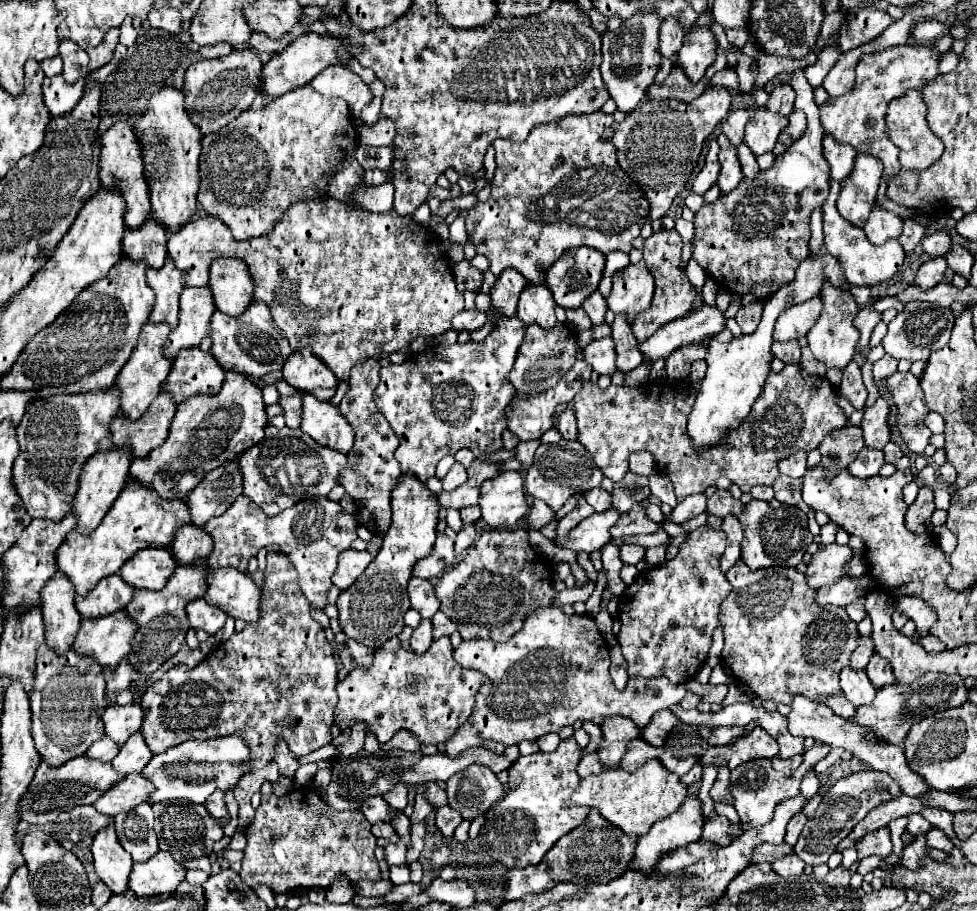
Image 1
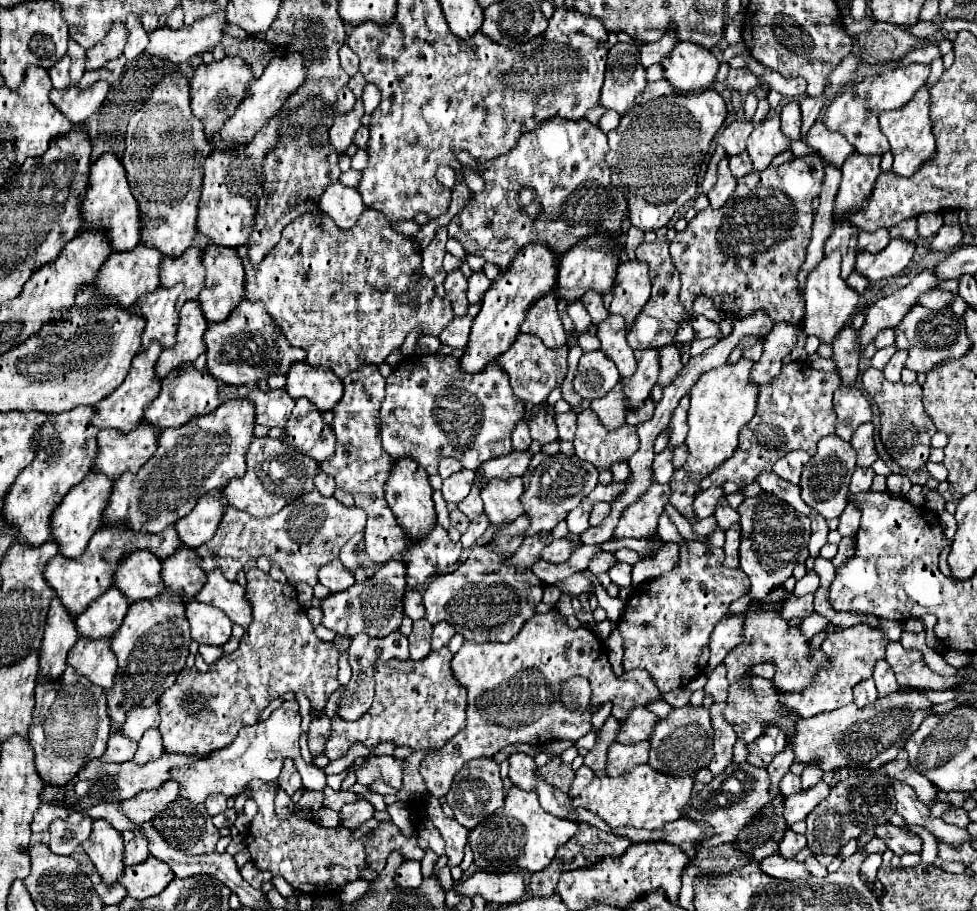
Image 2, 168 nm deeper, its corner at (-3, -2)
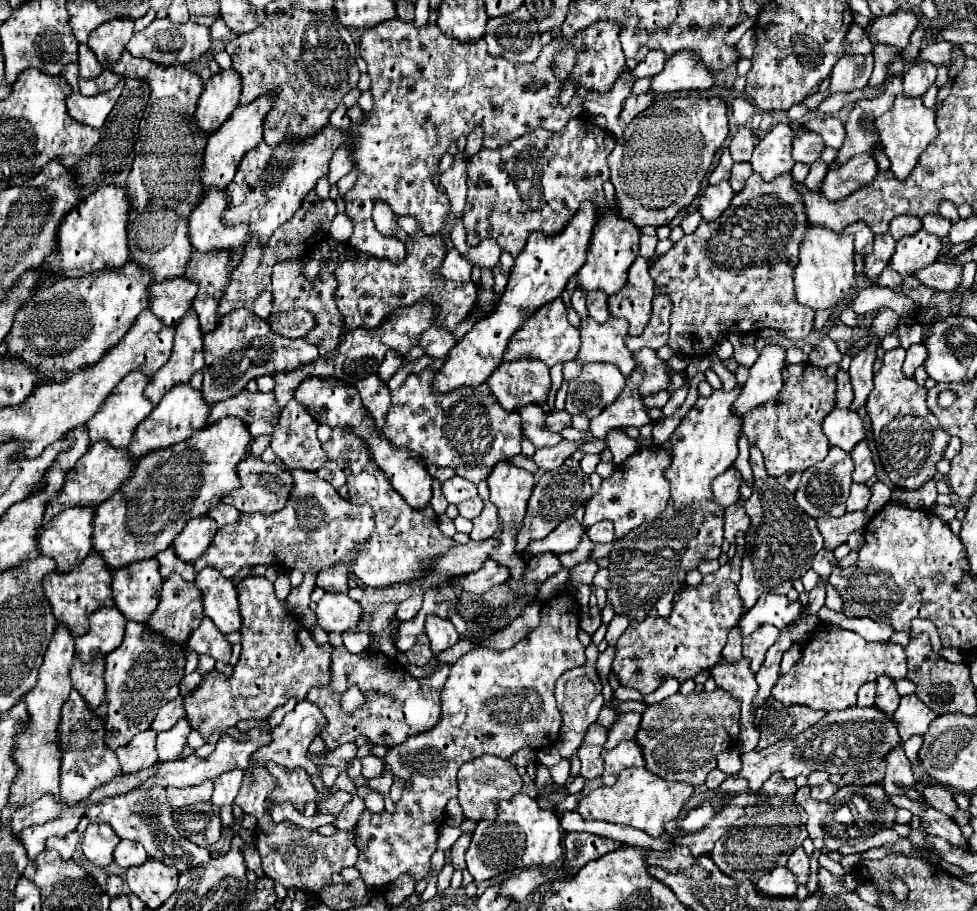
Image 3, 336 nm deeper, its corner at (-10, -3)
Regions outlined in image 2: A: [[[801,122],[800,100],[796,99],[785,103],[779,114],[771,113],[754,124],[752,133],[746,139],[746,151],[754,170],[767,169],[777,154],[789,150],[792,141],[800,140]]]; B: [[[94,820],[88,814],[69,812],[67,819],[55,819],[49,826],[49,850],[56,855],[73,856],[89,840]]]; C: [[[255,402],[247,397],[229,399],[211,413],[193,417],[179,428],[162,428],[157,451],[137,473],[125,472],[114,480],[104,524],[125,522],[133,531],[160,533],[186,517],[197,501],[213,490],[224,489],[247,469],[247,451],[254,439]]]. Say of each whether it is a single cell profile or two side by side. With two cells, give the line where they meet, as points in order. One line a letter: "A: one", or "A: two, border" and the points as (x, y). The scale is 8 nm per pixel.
A: two, border (778, 114), (780, 129), (792, 140)
B: one
C: one

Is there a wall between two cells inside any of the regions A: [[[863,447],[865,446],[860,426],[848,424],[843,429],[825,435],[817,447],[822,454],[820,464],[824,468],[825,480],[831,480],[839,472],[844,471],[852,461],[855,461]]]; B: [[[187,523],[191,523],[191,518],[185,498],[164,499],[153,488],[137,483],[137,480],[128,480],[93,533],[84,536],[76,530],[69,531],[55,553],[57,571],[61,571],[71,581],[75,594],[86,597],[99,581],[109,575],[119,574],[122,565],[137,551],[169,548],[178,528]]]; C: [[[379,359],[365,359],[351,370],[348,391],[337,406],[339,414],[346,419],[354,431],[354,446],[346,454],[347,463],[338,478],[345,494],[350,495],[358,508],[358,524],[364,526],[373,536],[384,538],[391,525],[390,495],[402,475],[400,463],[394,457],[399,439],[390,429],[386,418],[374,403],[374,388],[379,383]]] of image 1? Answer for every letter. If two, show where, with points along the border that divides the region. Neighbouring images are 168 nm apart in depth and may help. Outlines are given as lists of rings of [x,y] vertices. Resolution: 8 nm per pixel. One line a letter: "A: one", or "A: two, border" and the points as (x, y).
A: one
B: one
C: one

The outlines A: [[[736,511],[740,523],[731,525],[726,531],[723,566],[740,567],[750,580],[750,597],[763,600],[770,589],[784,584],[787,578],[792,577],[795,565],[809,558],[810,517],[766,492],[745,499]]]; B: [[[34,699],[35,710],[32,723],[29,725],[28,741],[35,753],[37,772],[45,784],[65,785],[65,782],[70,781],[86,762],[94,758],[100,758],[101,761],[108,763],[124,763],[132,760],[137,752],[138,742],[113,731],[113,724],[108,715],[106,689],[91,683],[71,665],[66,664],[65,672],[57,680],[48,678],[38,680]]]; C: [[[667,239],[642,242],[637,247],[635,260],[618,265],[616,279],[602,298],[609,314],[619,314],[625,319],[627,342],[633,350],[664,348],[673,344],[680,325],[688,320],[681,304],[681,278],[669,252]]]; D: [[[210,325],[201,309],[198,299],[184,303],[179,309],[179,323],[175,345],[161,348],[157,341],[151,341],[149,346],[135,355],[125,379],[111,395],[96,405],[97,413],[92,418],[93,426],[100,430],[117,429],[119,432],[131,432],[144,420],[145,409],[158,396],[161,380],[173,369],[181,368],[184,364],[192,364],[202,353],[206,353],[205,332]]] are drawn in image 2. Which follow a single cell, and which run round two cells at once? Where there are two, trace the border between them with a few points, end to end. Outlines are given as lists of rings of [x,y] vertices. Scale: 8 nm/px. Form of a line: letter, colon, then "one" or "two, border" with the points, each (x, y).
A: two, border (739, 523), (739, 545), (740, 566)
B: two, border (113, 731), (109, 735), (100, 757)
C: two, border (636, 258), (647, 265), (651, 290), (650, 296), (633, 319), (629, 330)
D: two, border (162, 348), (154, 365), (156, 375), (160, 380)

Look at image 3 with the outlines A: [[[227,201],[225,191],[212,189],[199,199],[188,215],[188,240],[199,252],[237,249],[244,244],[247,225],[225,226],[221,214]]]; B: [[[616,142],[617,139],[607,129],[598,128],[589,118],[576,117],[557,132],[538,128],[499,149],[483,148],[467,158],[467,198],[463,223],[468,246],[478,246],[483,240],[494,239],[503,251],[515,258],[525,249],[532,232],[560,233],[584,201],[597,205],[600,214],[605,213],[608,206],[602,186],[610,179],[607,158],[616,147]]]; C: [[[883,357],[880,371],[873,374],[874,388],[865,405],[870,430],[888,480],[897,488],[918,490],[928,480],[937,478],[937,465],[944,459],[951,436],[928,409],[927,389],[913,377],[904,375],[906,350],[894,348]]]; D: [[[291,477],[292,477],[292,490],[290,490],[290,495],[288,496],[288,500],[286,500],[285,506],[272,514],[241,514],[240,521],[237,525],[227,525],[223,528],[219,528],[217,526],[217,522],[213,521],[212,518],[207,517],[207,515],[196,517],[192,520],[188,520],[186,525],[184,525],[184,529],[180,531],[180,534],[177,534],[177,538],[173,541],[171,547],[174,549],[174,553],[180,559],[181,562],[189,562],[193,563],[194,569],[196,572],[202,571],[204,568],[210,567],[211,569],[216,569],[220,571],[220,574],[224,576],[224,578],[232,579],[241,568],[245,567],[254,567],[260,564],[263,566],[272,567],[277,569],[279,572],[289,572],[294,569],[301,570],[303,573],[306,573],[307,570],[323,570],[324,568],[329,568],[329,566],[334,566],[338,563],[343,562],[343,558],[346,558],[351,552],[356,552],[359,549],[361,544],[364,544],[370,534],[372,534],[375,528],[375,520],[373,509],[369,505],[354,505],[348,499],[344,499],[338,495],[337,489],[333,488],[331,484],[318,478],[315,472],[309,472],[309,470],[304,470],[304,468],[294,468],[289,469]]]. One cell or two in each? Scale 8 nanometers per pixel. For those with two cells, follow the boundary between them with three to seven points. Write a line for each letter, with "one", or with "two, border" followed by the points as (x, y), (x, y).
A: one
B: one
C: one
D: two, border (219, 528), (209, 544), (193, 563)

